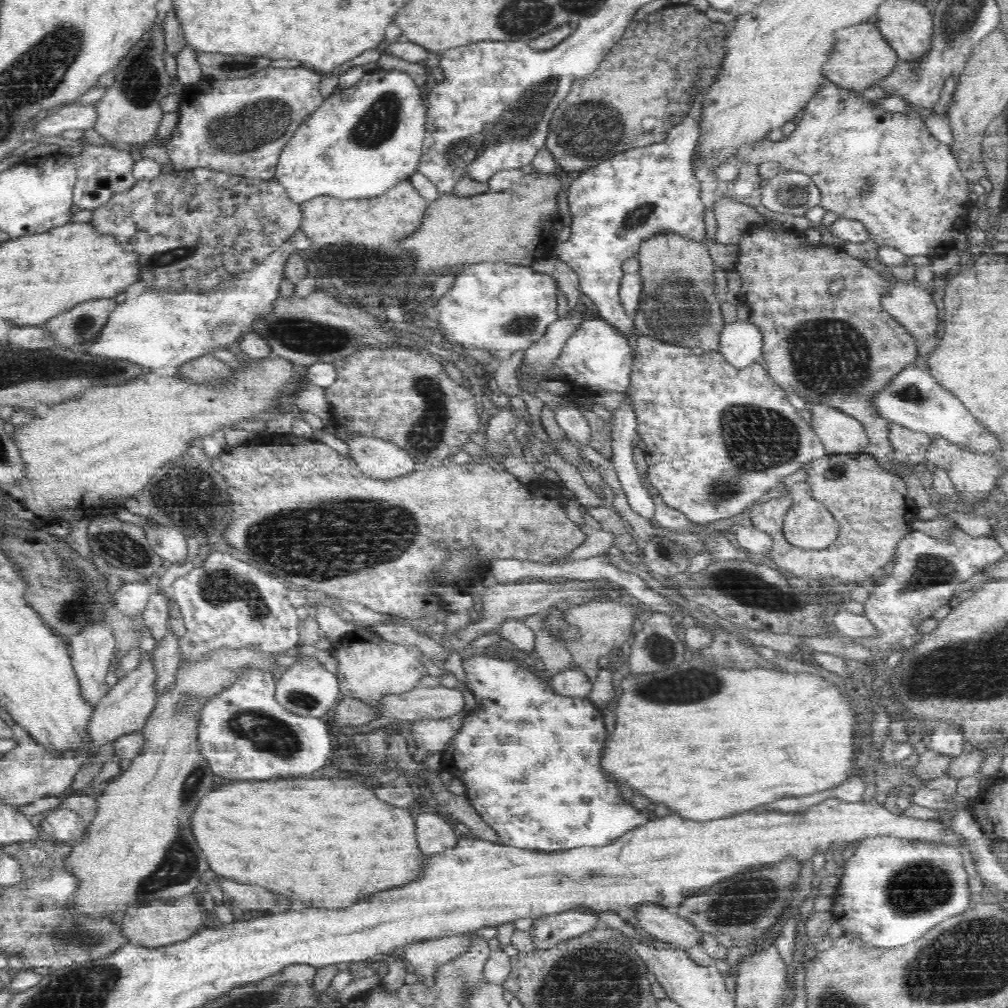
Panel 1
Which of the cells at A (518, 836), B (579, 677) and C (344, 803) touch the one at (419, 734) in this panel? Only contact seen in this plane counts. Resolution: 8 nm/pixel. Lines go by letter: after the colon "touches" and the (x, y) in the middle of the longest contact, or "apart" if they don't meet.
A: touches (457, 733)
B: apart
C: apart

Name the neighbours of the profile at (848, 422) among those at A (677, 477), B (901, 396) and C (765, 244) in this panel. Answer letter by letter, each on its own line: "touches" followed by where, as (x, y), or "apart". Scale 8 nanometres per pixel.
A: touches (817, 437)
B: apart
C: touches (849, 415)

